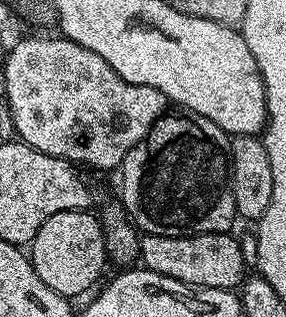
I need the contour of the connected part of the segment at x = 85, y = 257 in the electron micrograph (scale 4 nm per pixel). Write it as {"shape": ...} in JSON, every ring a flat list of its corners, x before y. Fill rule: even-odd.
{"shape":[[82,209,61,211,45,219,45,223,41,223,41,231,37,231,31,240,31,266,37,275,41,275,41,283,45,283,45,287,53,287,53,291,62,297,76,299,86,289,94,290,95,280,103,273,103,264,108,264,105,229,100,218,98,221,93,214,94,212]]}

